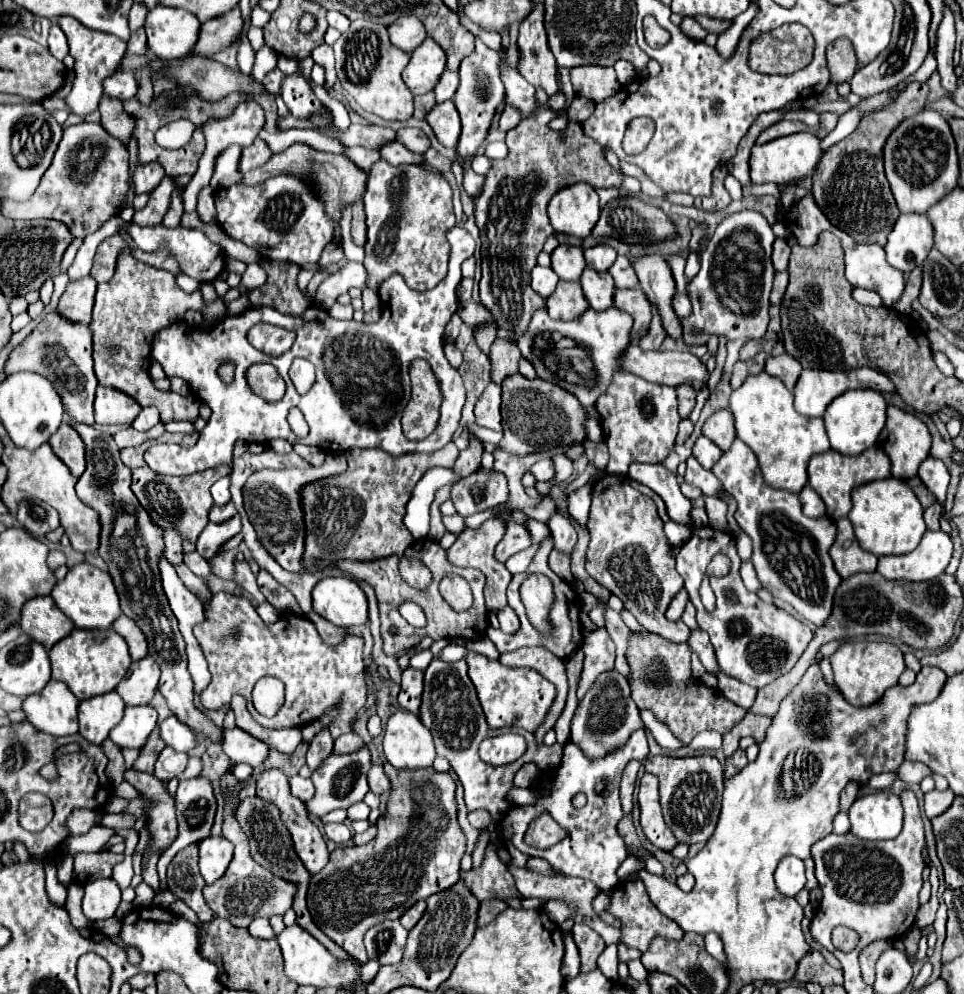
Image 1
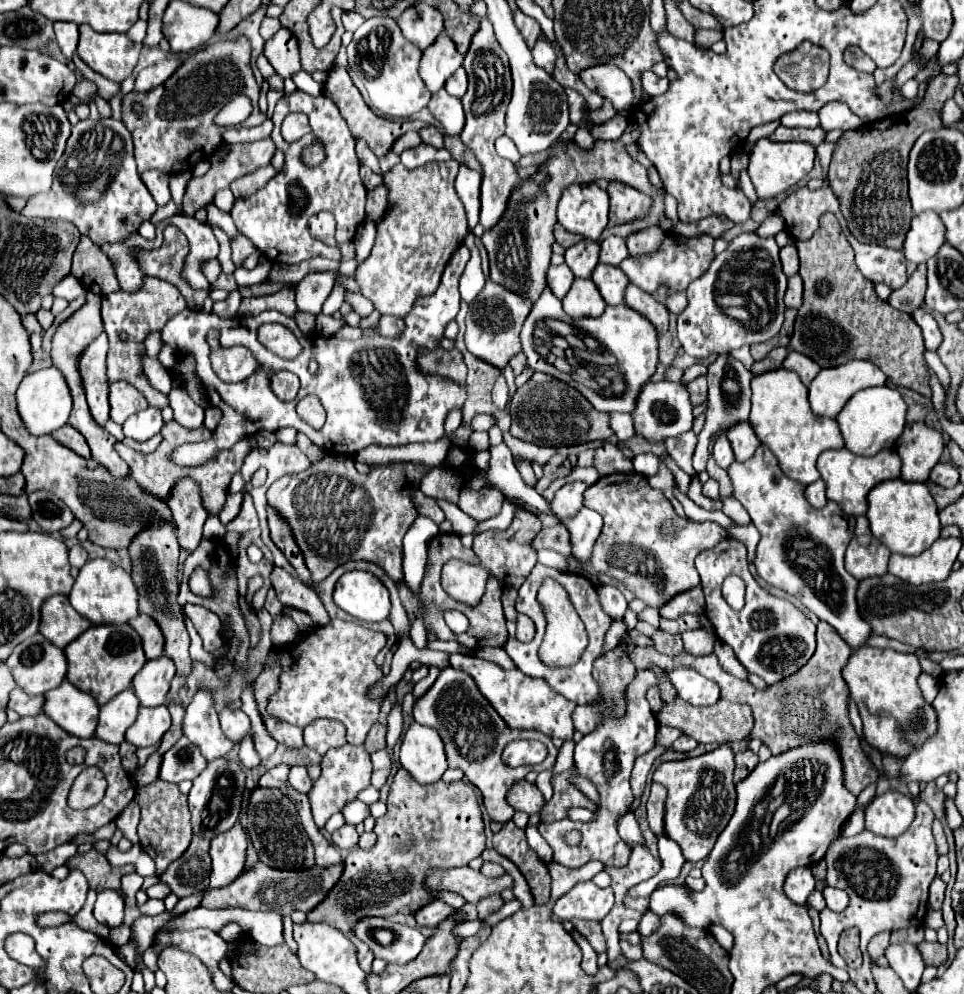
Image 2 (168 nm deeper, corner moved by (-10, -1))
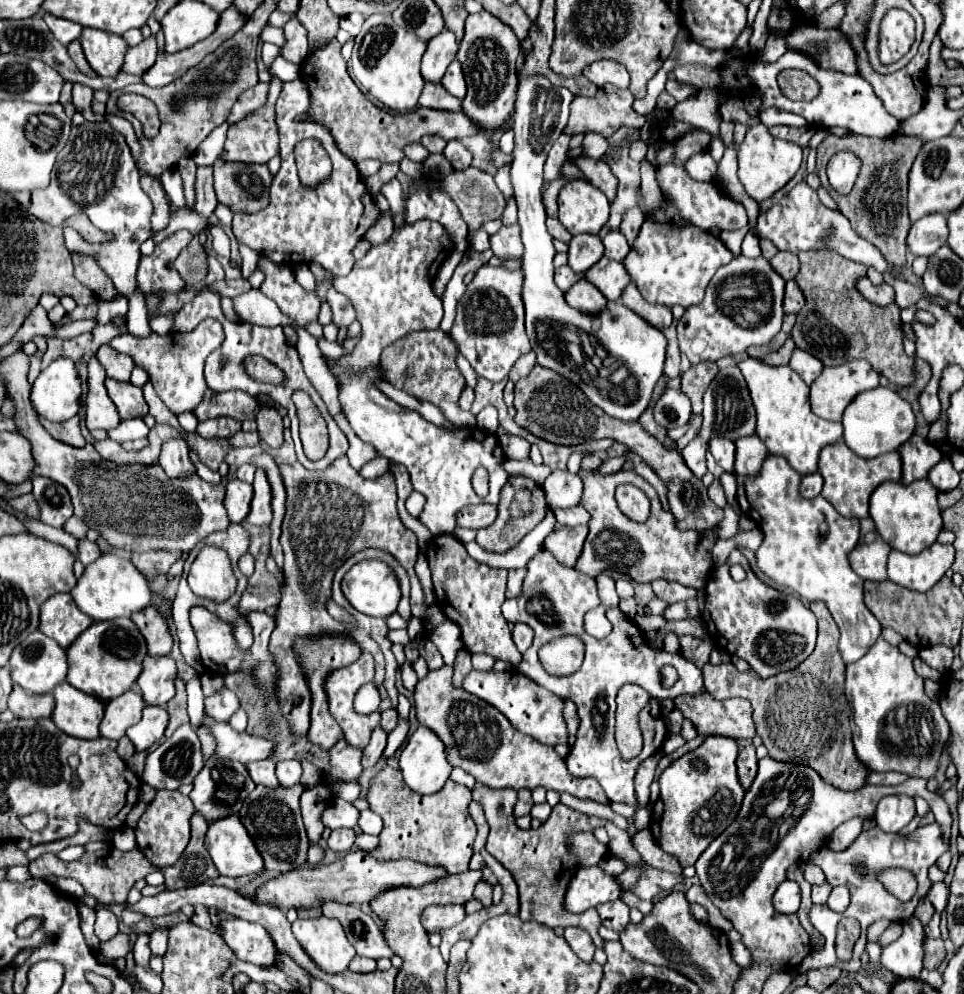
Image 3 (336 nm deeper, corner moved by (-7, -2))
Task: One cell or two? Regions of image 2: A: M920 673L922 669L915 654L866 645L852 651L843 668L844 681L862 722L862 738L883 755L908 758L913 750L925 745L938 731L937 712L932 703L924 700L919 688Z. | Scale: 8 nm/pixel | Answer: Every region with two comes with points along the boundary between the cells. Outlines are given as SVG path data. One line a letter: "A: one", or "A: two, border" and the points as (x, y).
A: one

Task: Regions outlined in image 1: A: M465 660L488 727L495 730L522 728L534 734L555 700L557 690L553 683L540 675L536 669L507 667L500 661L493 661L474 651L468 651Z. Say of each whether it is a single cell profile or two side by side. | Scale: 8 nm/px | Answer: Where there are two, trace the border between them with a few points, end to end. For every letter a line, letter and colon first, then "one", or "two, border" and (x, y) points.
A: one

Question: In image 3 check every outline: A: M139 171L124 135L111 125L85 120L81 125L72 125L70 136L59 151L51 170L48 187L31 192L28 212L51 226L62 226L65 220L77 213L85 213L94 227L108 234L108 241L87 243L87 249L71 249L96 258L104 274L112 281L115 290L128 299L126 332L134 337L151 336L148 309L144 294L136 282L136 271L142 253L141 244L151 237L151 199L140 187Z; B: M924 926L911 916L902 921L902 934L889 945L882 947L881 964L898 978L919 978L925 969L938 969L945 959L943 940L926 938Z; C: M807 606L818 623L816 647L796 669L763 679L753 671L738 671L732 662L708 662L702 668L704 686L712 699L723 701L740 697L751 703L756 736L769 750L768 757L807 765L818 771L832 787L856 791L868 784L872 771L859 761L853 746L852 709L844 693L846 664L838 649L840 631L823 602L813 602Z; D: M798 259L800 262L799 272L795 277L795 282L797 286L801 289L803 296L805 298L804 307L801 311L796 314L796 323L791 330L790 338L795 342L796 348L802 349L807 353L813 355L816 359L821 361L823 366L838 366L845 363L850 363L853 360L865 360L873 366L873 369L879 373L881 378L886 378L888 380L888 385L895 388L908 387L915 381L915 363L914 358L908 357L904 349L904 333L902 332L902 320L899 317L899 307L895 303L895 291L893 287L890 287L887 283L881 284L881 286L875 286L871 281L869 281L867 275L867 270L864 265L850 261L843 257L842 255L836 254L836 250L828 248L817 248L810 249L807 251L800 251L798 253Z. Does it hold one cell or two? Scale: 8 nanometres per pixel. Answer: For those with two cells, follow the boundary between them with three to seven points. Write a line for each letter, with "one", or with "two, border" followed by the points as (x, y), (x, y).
A: one
B: two, border (926, 938), (922, 943), (922, 964), (924, 966)
C: one
D: two, border (866, 276), (857, 283), (857, 287), (867, 299), (879, 305), (894, 303)

